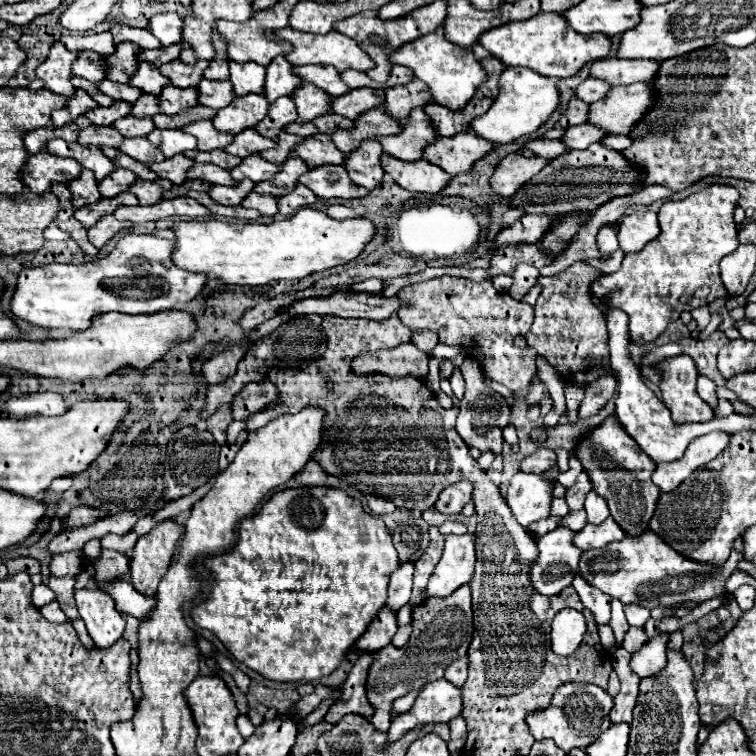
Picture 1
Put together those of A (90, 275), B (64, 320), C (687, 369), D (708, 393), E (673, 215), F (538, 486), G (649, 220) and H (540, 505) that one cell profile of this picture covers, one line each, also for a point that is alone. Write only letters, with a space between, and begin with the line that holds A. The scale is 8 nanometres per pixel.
A B
C
D
E
F H
G

